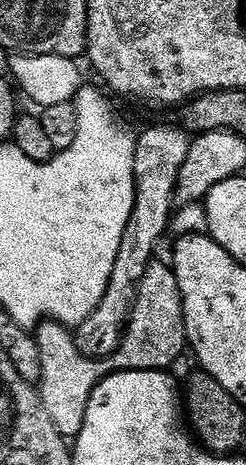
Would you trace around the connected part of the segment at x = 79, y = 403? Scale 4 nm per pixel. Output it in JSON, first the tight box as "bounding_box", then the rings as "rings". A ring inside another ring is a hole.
{"bounding_box":[34,262,188,441],"rings":[[[152,262],[139,286],[139,296],[131,308],[131,318],[119,350],[108,359],[87,359],[77,349],[74,334],[61,323],[44,321],[34,332],[41,349],[41,377],[37,384],[39,398],[56,429],[64,439],[71,441],[82,436],[85,409],[93,389],[116,371],[161,371],[171,366],[188,350],[187,330],[183,320],[183,298],[177,277],[170,266]]]}

